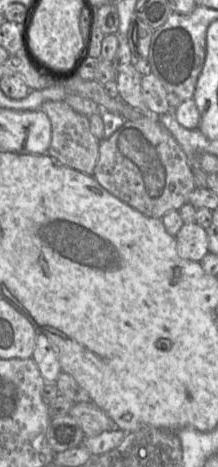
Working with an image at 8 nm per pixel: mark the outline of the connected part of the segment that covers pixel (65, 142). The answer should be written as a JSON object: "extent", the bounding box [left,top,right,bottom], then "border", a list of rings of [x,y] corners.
{"extent":[41,101,100,175],"border":[[[46,101],[41,110],[47,114],[51,123],[48,155],[62,165],[93,175],[98,161],[100,140],[90,130],[89,117],[76,112],[64,101]]]}

